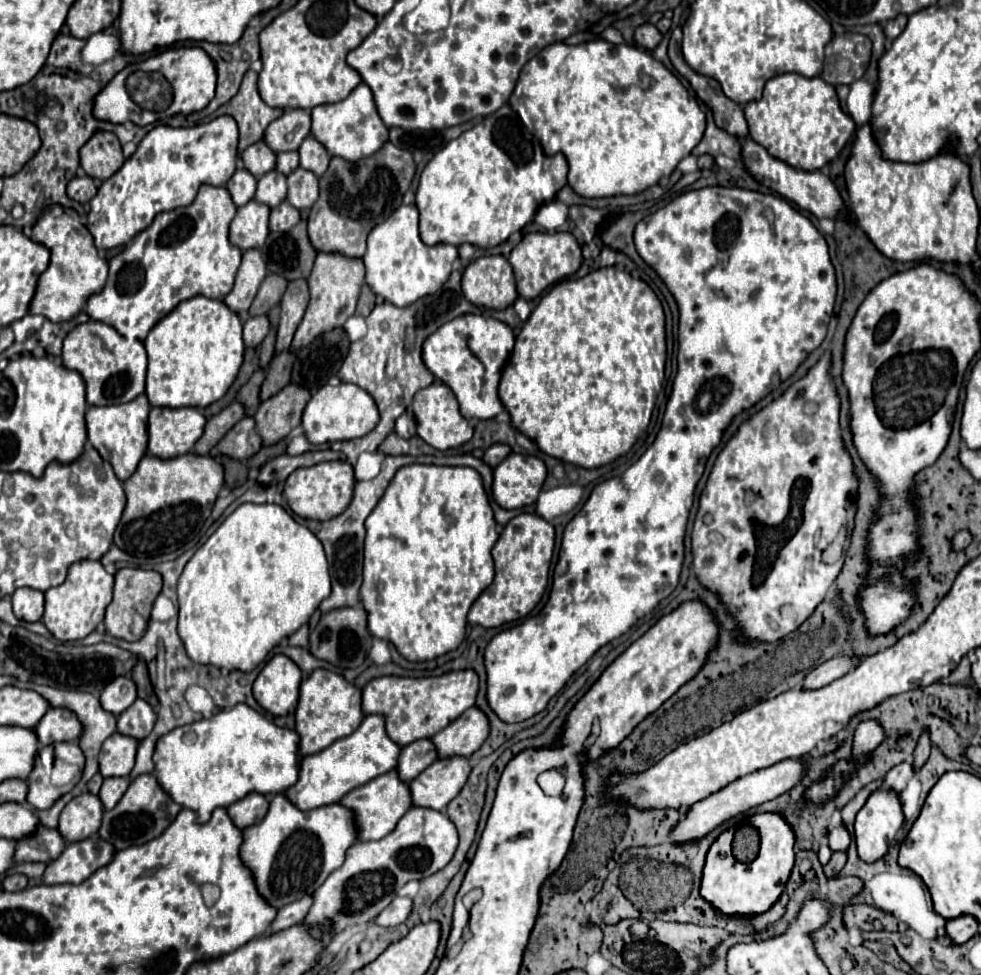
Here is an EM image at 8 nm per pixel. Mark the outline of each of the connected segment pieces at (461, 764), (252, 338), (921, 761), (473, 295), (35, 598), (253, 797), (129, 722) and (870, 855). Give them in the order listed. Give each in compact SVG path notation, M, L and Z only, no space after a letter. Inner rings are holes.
M455 755L437 759L417 779L411 781L409 787L413 795L413 805L445 811L449 801L455 799L455 795L459 795L459 791L467 783L469 773L471 765L467 757Z
M267 315L251 317L243 325L243 341L247 343L247 347L257 347L265 339L267 333L269 333L269 319L267 319Z
M923 733L923 735L921 735L921 739L919 739L919 745L917 745L915 753L913 753L913 769L915 769L915 771L919 771L919 769L925 765L927 757L929 757L929 749L931 749L929 735L927 735L927 733Z
M501 255L471 261L461 279L463 295L477 307L505 309L515 303L515 279L509 261Z
M21 587L11 595L13 611L17 619L21 621L41 621L45 611L45 599L41 591L35 591L31 587Z
M249 793L247 797L243 797L241 801L229 807L229 815L237 827L245 829L249 825L259 823L267 815L267 809L269 809L269 801L265 795Z
M137 699L129 709L125 709L119 719L117 719L117 731L131 735L135 739L145 739L151 731L153 725L157 721L155 711L151 709L151 705L143 699Z
M875 791L855 819L855 843L859 859L865 863L875 863L885 857L901 825L903 811L895 791Z

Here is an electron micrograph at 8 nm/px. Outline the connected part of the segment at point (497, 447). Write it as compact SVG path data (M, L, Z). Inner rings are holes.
M495 443L495 445L491 445L491 447L485 451L483 461L485 461L487 465L491 465L491 467L497 467L509 453L511 453L511 447L509 447L509 445L505 445L505 443Z

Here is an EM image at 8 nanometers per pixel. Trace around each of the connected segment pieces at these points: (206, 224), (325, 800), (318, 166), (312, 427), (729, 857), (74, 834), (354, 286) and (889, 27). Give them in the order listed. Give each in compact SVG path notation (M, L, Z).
M201 185L201 187L199 187L199 193L197 193L197 197L195 197L195 201L193 201L191 205L187 205L187 207L177 207L177 209L173 209L173 211L159 213L159 215L155 217L155 221L153 221L147 229L143 229L141 233L137 233L137 235L123 247L123 251L117 253L117 255L109 261L109 279L107 279L105 287L103 287L99 293L93 293L93 295L87 299L87 307L85 307L85 309L87 309L89 317L91 317L91 319L99 319L99 321L103 321L103 323L115 327L115 329L127 339L129 347L135 349L135 345L137 345L139 341L144 345L143 339L147 337L147 333L151 331L151 327L153 327L159 319L163 319L167 313L171 313L181 301L191 299L191 297L195 297L195 295L205 295L205 297L211 297L211 299L223 299L223 297L231 291L233 281L235 281L235 273L237 273L237 269L239 269L239 265L241 265L241 249L235 247L235 245L229 241L229 225L231 225L235 213L237 213L237 207L235 207L235 203L233 203L233 199L231 199L227 187L215 187L215 185Z
M365 715L363 723L355 733L343 739L337 739L335 743L331 743L327 749L319 753L305 755L301 761L299 781L293 787L289 787L285 793L303 811L315 809L321 805L339 803L351 789L361 787L367 781L397 767L399 753L401 753L401 747L393 739L389 739L385 731L383 715Z
M309 135L301 147L299 147L299 157L301 157L301 167L313 171L317 177L321 177L327 167L329 167L329 153L325 149L325 145L321 145L313 135Z
M339 383L337 387L333 385L323 385L307 403L303 411L303 429L305 437L313 445L321 443L333 443L333 441L345 441L345 439L355 439L367 435L379 421L377 405L373 397L363 391L359 385L353 383Z
M761 813L753 815L749 821L761 839L759 855L751 863L739 863L731 853L731 843L735 837L735 829L727 829L719 835L719 839L711 845L701 877L701 897L709 901L709 905L721 913L721 915L741 915L741 917L753 917L769 911L777 899L781 897L785 883L789 879L795 851L793 851L793 831L787 825L787 821L777 813Z
M81 793L71 799L59 817L59 831L67 843L83 841L95 835L101 827L103 803L93 793Z
M321 251L317 255L313 271L307 279L309 291L311 291L311 301L309 301L307 313L299 325L299 331L295 333L295 339L291 345L293 351L311 343L311 339L321 335L323 331L331 331L331 327L341 327L355 313L355 305L357 305L359 289L363 285L363 277L365 277L363 259L347 257L343 253L325 253L325 251Z
M897 15L895 19L891 19L891 21L887 21L887 25L885 25L885 35L887 35L887 39L889 41L893 41L903 29L905 29L905 25L907 25L907 15Z

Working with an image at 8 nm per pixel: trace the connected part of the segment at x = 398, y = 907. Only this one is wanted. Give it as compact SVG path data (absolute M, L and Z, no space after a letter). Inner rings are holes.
M395 897L375 919L375 923L379 923L381 927L397 927L401 925L409 913L413 911L413 899L409 897Z

